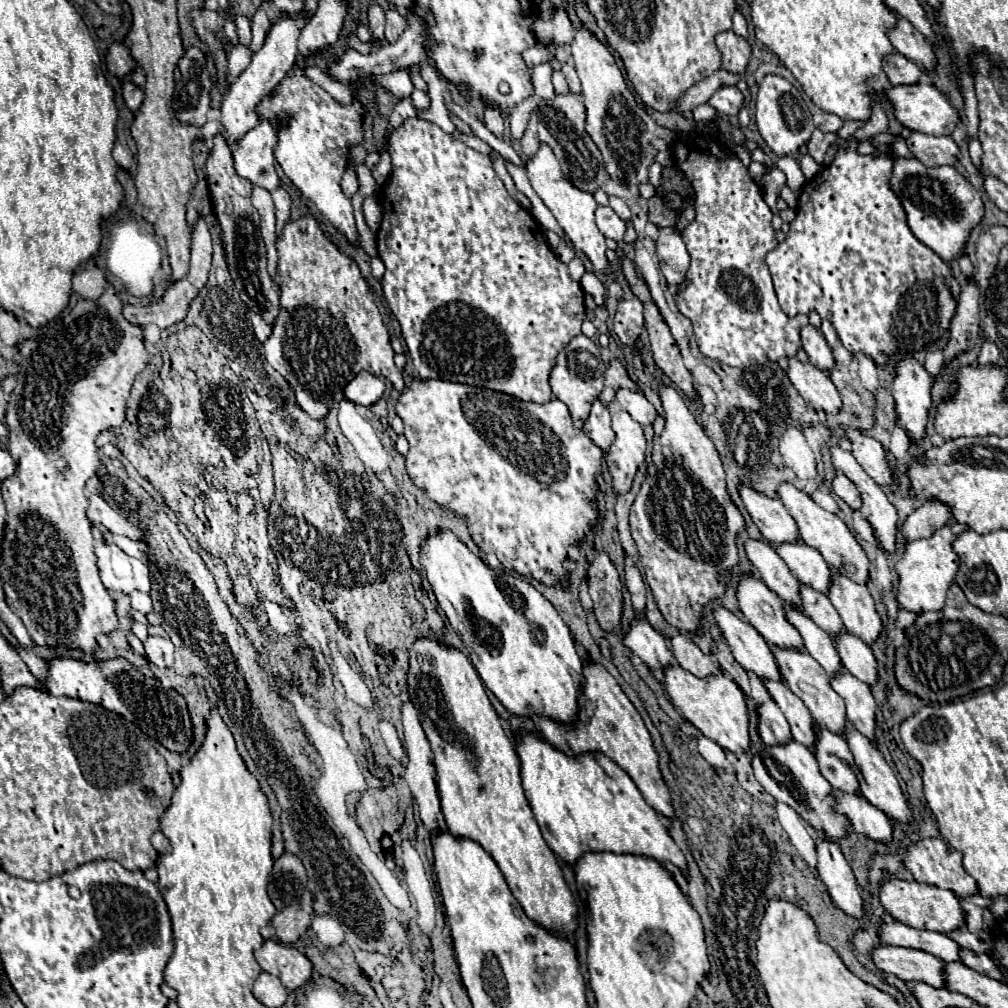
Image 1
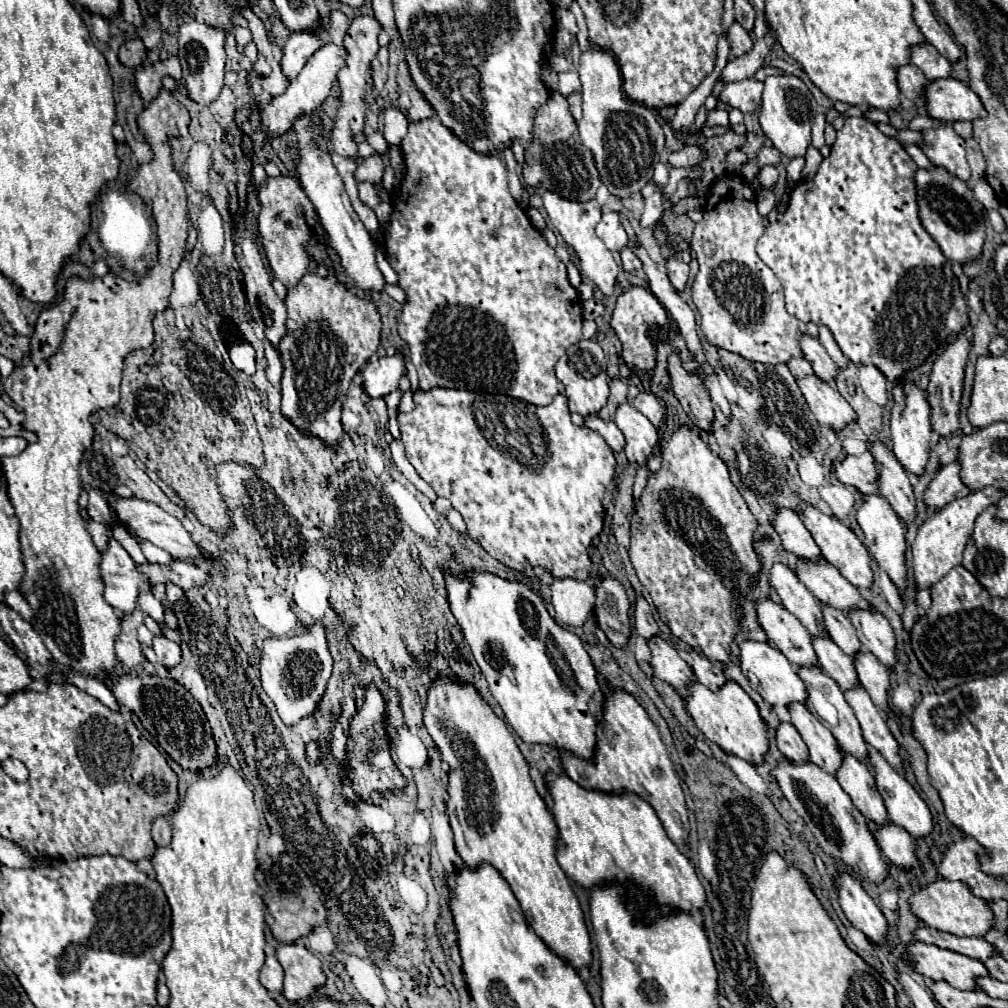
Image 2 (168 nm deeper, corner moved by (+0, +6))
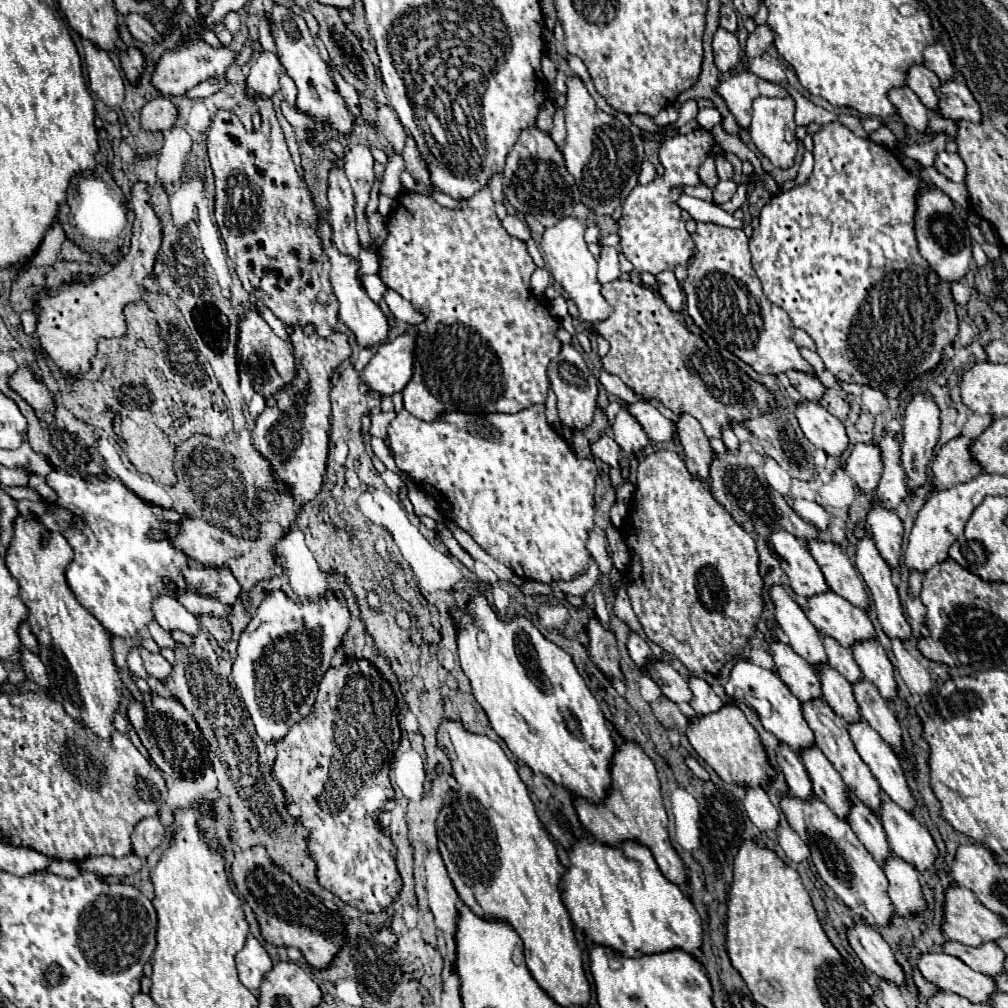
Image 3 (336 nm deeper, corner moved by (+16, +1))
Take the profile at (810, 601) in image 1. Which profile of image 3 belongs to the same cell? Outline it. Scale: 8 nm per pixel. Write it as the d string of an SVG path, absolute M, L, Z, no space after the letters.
M824 637L824 647L826 647L826 655L828 655L828 665L830 667L834 667L840 675L844 675L852 685L862 681L862 671L856 665L850 649L842 647L832 637Z

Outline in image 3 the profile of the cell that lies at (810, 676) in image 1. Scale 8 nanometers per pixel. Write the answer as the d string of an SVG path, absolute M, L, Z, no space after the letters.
M822 699L818 701L810 701L810 703L804 703L804 719L808 721L810 729L814 731L816 735L816 747L828 757L828 761L834 765L834 769L840 773L840 777L844 779L844 783L848 785L848 789L852 791L852 795L856 799L860 799L864 805L870 807L872 813L878 815L880 807L882 807L882 789L880 785L876 783L876 777L872 775L870 767L860 759L860 755L856 753L854 749L854 743L848 735L848 723L838 717L828 705L824 705Z

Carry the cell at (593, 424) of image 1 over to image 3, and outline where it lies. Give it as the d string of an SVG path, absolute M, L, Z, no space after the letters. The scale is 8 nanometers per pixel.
M602 435L596 443L592 443L592 453L596 459L602 459L610 467L618 467L620 459L622 459L622 451L610 435Z

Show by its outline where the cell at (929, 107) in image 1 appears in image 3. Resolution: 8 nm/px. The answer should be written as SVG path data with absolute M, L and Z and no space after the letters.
M948 81L942 83L940 89L936 91L940 97L940 115L954 119L954 121L972 121L972 123L980 123L982 115L980 115L980 105L976 103L974 95L968 91L966 83L956 83L956 81Z

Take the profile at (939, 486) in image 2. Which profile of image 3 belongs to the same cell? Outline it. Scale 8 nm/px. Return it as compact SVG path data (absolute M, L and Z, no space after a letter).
M960 435L944 443L944 447L938 451L938 455L932 461L936 489L948 489L950 485L970 481L978 473L982 473L980 463L976 463L976 459L972 459L970 455L970 447L974 441L976 437L970 439Z

